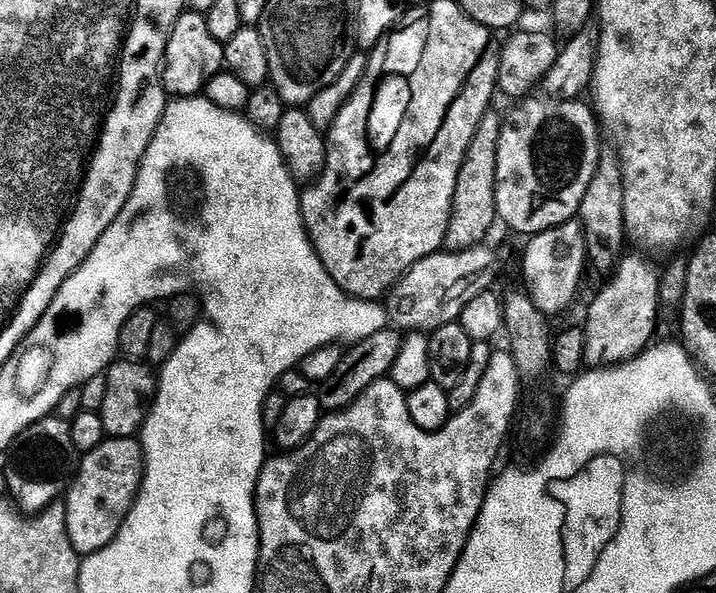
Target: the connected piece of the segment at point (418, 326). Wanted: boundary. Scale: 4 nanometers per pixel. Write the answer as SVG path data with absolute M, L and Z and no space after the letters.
M481 246L479 248L471 248L470 251L464 251L464 252L456 252L456 253L449 253L447 251L440 251L434 255L427 256L424 259L420 259L415 266L408 269L404 273L404 279L400 280L399 283L395 285L395 287L392 289L392 291L389 293L387 302L386 302L386 310L389 314L389 321L401 331L404 332L435 332L439 331L442 327L447 326L449 324L455 323L459 316L468 303L472 302L476 297L480 297L482 295L485 295L488 291L488 289L491 288L492 284L495 282L496 278L498 276L498 258L497 256L488 249L488 246Z

